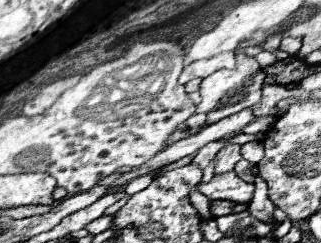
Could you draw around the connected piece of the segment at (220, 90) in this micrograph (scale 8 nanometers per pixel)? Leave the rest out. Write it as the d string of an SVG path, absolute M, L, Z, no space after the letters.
M237 53L237 65L235 69L219 69L213 75L205 77L201 83L201 103L197 105L197 113L205 113L209 117L209 123L215 123L227 115L233 115L241 109L247 109L255 105L261 99L261 85L265 81L265 71L257 63L255 57L249 57L245 53Z

